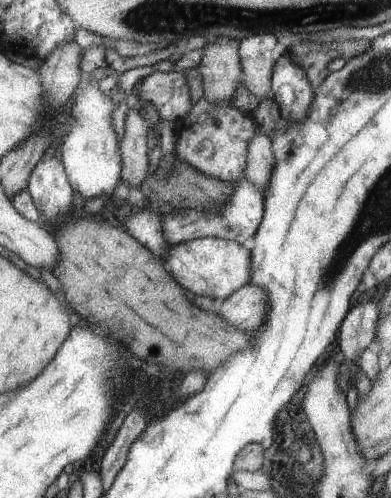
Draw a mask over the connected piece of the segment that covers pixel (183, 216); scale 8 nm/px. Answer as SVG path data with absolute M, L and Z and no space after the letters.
M242 176L234 181L234 192L230 196L230 202L226 202L226 206L222 206L216 212L204 214L204 212L189 210L178 215L163 214L162 224L160 224L162 226L162 238L170 246L202 237L222 238L244 244L248 238L252 238L256 234L263 217L263 210L262 192L248 178Z

